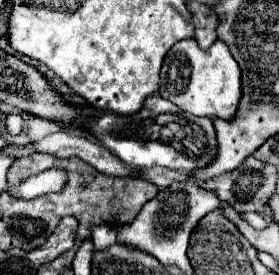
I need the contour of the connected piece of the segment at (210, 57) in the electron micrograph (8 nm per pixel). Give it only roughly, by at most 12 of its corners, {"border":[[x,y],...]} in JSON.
{"border":[[179,40],[159,96],[193,116],[231,120],[241,98],[227,44]]}

